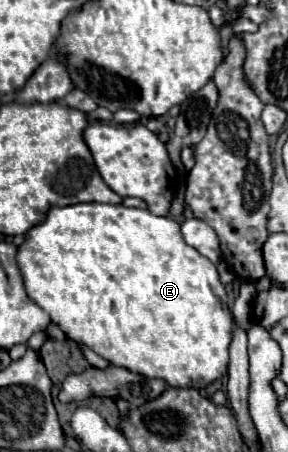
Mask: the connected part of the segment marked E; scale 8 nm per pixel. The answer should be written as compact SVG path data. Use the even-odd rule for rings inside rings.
M78 203L68 207L52 207L48 211L48 219L26 233L26 241L18 247L18 265L24 277L24 287L28 297L38 303L44 311L48 311L52 323L56 323L72 341L80 341L94 349L100 357L110 361L112 365L130 369L150 379L162 379L170 387L194 387L202 389L212 381L226 375L228 369L228 345L232 341L232 327L234 319L226 305L226 289L220 283L216 265L202 257L194 247L186 245L180 233L180 225L174 219L152 215L148 209L130 209L124 205L104 205L104 203Z

